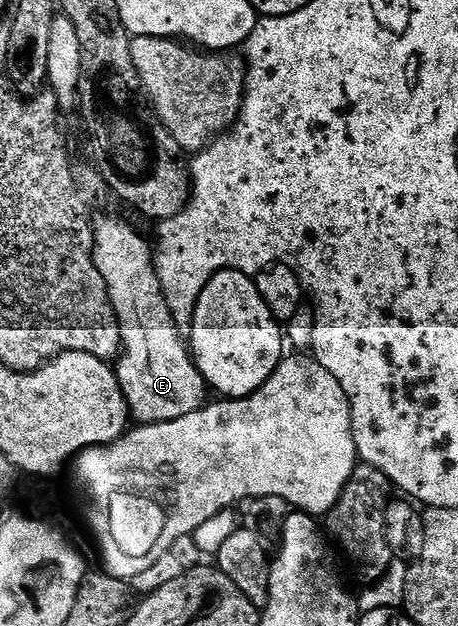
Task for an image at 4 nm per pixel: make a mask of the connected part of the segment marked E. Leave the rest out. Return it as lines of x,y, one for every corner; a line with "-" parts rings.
107,215
104,219
96,218
93,223
93,246
91,248
91,255
95,259
97,269
101,273
101,277
105,281
107,286
107,292
111,298
111,304
115,310
115,316
119,322
119,328
121,329
121,341
123,342
121,348
121,354
117,359
117,366
115,367
115,376
119,379
119,385
123,390
123,399
127,403
127,409
130,418
134,420
136,424
142,425
145,423
171,423
177,417
185,417
185,413
191,413
197,408
204,406
209,399
209,388
207,383
203,379
203,374
198,369
198,366
189,350
188,344
185,342
179,334
181,334
180,328
177,326
175,319
171,315
169,305
165,301
163,296
163,290
161,289
161,281
159,275
155,271
155,257
153,254
153,247
146,243
129,224
123,219
118,219
115,215

